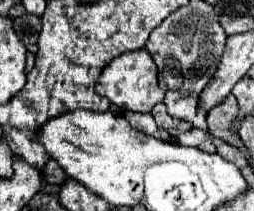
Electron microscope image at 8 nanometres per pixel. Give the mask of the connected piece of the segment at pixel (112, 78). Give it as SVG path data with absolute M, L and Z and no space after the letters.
M146 49L116 57L100 75L96 93L108 97L108 101L120 107L120 111L136 111L136 113L150 113L152 107L164 99L164 91L158 87L156 63L152 61L152 57L148 57Z

